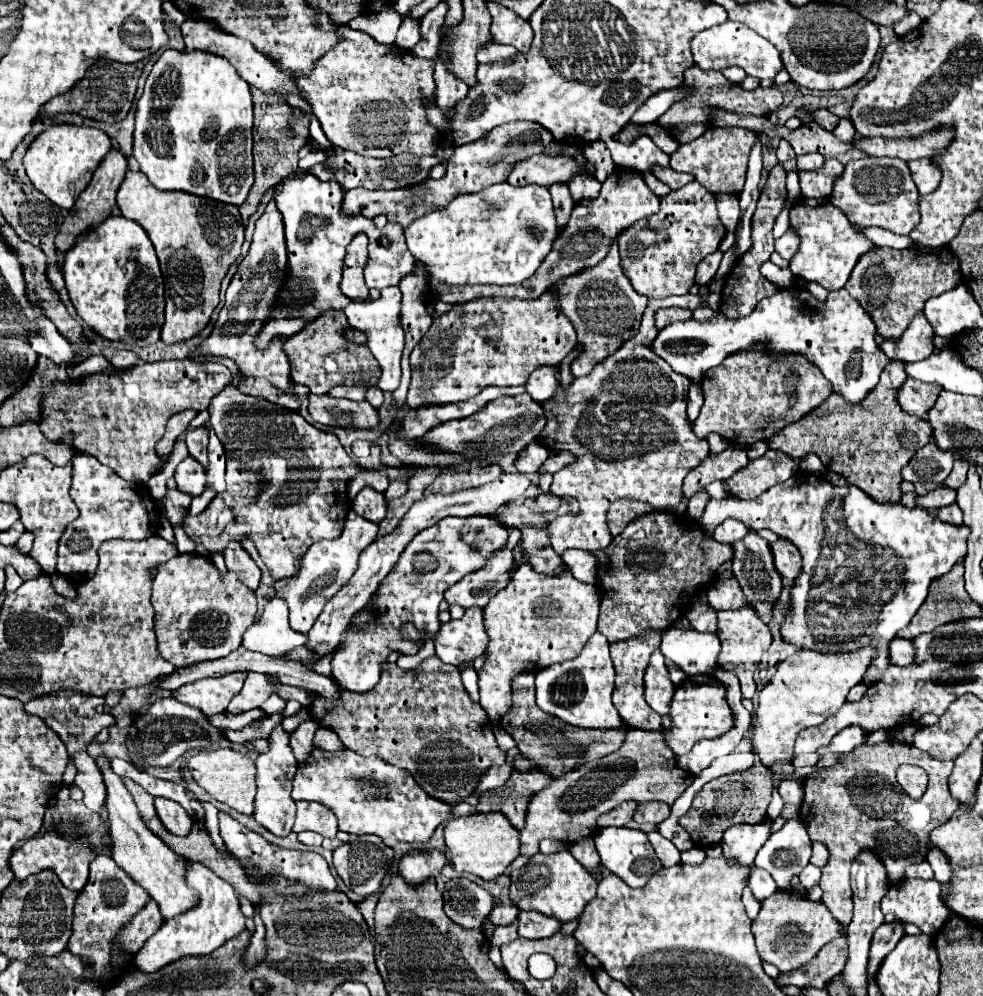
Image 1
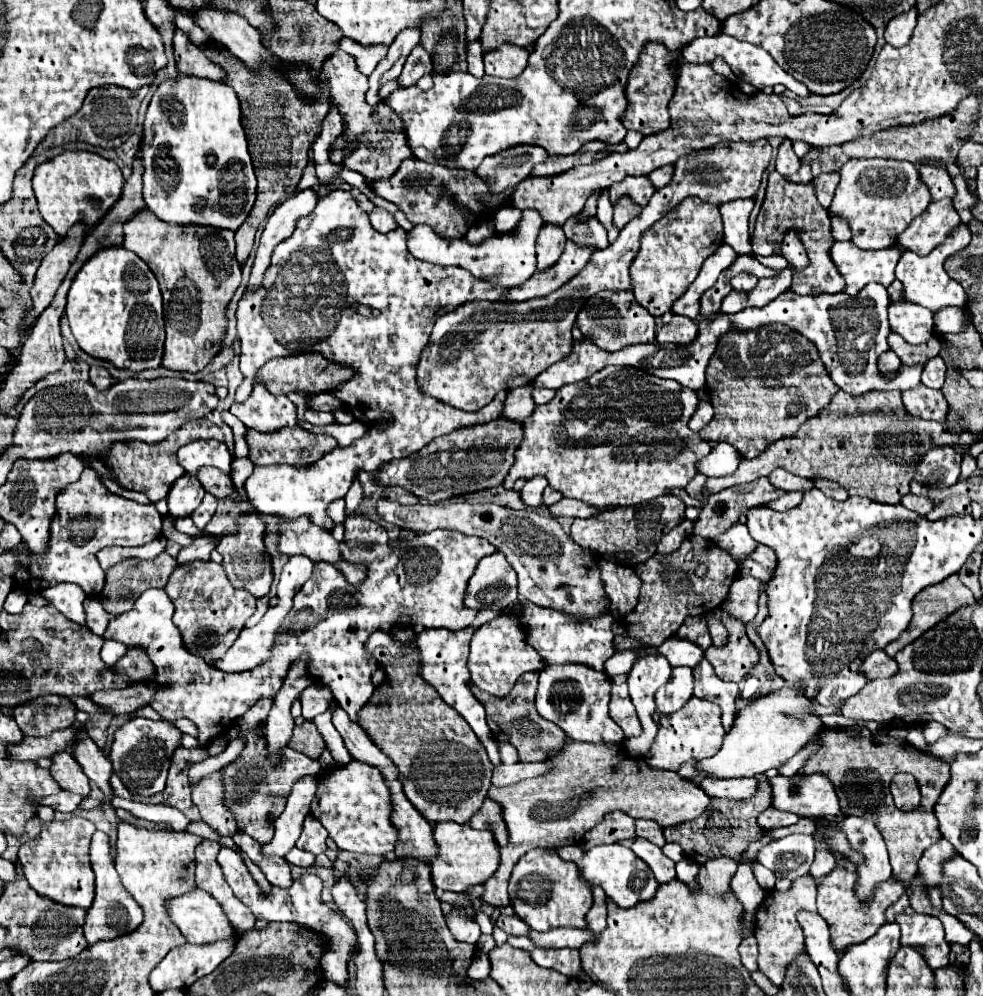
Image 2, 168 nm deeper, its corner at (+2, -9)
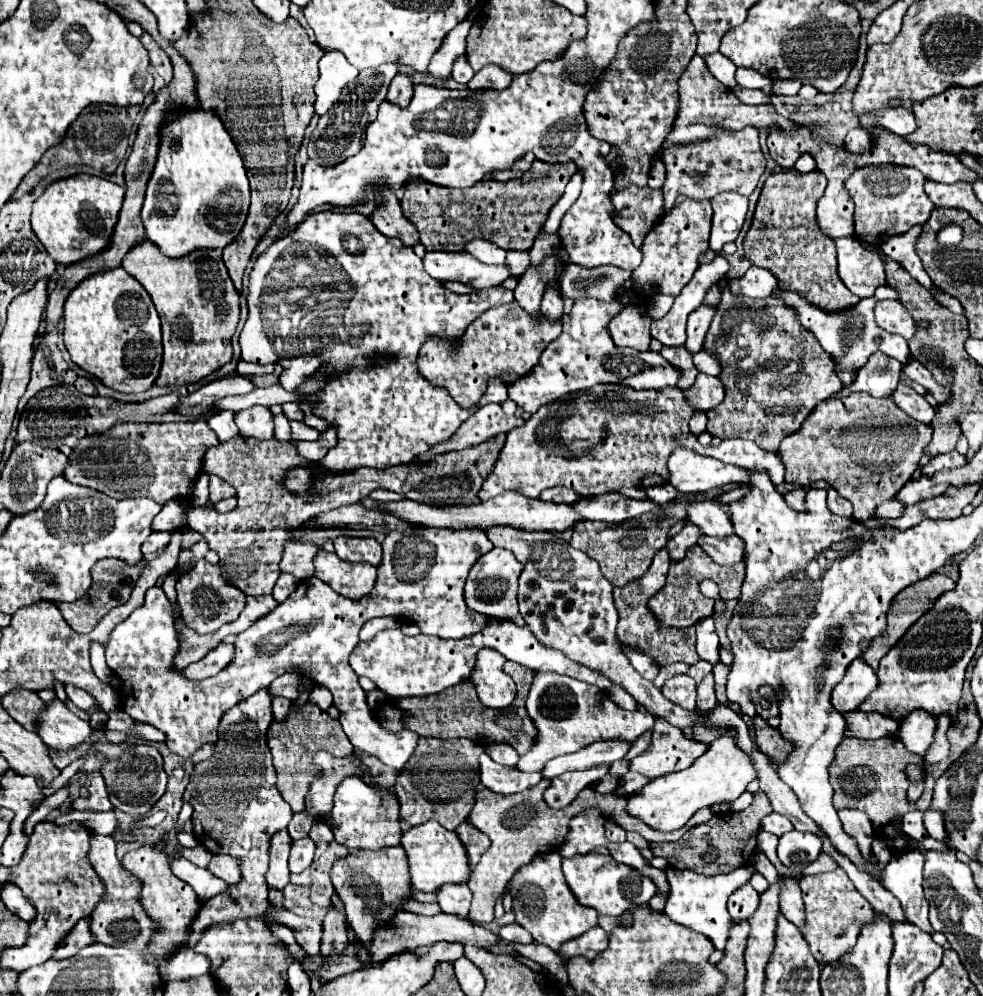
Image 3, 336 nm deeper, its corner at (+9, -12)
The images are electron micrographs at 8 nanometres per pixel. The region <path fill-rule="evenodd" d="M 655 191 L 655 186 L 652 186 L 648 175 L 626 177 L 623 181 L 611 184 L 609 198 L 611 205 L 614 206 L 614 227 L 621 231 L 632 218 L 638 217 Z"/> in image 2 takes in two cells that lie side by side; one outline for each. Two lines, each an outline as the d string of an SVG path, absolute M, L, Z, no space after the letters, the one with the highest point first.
M646 176L626 177L623 181L614 182L609 186L609 198L611 205L627 195L640 208L647 206L652 194L655 194L655 186L652 186L651 179Z
M623 195L616 204L614 204L614 218L612 224L621 231L623 226L629 223L632 218L638 217L642 208L637 206L631 198Z

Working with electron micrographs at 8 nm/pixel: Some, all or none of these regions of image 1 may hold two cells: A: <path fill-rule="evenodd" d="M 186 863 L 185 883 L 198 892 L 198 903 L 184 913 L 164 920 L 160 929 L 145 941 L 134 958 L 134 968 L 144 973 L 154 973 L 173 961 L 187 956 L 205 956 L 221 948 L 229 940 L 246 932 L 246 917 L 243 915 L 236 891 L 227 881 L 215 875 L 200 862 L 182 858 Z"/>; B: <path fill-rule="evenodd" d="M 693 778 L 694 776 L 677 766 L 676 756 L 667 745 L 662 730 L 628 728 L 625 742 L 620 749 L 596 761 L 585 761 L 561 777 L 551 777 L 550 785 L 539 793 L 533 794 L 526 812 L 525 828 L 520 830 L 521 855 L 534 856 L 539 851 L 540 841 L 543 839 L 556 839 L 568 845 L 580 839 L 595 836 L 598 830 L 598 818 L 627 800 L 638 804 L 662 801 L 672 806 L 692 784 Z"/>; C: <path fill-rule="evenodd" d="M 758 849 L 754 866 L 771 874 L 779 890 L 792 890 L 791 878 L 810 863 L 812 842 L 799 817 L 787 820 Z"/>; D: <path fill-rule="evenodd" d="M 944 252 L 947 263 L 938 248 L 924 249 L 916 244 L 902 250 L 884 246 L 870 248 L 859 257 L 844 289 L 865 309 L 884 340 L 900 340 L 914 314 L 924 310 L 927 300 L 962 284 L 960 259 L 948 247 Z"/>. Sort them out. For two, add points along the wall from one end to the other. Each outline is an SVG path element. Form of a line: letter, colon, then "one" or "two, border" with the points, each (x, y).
A: one
B: one
C: one
D: one

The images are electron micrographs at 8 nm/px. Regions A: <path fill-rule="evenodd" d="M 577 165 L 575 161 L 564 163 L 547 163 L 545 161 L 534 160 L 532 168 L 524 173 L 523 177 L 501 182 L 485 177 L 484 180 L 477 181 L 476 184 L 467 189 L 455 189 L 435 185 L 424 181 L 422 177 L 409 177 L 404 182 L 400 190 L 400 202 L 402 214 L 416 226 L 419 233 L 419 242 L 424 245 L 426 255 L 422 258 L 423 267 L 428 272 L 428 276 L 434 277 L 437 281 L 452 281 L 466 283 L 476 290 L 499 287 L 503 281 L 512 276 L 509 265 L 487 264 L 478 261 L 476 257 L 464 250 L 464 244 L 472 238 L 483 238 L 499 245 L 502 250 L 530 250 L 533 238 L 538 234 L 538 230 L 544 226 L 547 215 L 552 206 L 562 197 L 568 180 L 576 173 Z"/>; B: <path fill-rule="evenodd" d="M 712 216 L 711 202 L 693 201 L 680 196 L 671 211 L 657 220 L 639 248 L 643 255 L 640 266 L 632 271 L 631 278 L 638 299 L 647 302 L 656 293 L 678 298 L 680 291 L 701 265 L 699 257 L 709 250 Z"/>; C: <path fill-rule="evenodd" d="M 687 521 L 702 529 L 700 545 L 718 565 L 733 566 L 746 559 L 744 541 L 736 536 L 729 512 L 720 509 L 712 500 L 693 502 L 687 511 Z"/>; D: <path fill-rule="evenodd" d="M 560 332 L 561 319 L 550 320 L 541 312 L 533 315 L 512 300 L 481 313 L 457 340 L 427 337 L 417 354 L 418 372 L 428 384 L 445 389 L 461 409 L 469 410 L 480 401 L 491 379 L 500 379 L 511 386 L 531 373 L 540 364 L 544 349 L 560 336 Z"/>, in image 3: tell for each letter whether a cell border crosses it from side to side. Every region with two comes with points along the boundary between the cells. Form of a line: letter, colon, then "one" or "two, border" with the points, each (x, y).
A: two, border (462, 251), (431, 250), (427, 252)
B: one
C: two, border (703, 534), (718, 538), (734, 534)
D: one

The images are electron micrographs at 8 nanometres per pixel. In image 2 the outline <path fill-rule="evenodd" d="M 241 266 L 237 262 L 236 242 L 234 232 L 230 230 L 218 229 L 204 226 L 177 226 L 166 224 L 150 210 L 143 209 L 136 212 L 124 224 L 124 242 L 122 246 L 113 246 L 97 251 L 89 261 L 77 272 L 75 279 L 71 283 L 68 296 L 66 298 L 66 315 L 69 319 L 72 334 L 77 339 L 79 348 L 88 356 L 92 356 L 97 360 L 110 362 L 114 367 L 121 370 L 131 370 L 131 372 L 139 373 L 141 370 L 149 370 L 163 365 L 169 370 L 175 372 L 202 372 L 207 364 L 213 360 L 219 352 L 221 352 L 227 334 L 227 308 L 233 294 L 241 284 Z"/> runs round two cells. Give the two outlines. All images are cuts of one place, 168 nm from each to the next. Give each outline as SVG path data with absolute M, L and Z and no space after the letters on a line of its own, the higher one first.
M143 209L124 224L122 246L146 262L161 289L166 331L162 365L175 372L202 372L222 350L228 326L225 315L242 280L234 232L171 226Z
M125 247L97 251L77 272L65 314L79 348L88 356L134 373L162 364L166 331L161 289L146 262Z

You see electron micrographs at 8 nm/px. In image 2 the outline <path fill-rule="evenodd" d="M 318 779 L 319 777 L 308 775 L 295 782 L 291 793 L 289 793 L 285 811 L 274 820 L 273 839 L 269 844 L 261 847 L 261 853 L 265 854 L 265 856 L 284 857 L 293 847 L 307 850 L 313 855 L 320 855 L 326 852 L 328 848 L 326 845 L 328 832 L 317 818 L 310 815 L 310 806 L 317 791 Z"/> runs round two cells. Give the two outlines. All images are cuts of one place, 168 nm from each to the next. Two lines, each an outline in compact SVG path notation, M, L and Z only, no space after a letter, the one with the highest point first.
M304 776L295 782L285 811L274 820L274 836L269 844L261 847L265 856L284 857L291 848L296 847L301 835L303 822L310 815L310 806L316 794L319 777Z
M308 815L303 822L296 848L307 850L313 855L320 855L326 852L328 848L326 838L328 838L328 832L324 829L321 822L314 818L313 815Z

